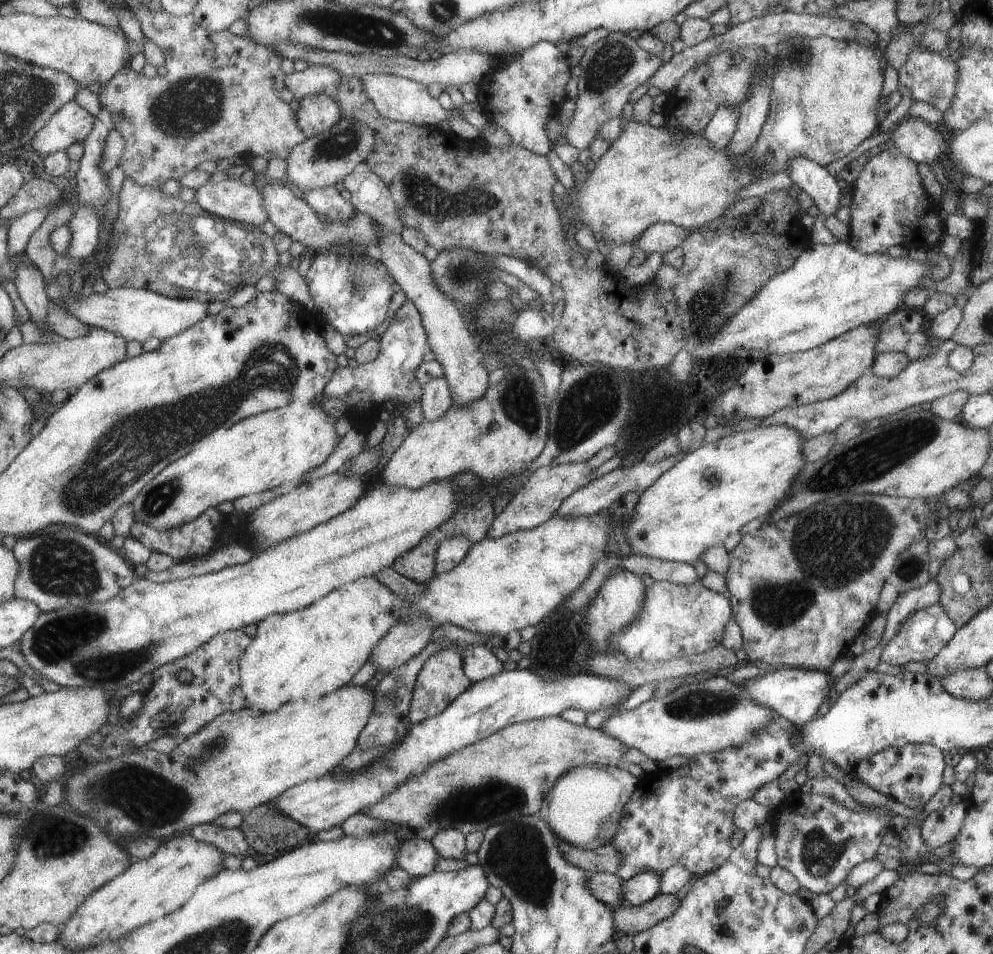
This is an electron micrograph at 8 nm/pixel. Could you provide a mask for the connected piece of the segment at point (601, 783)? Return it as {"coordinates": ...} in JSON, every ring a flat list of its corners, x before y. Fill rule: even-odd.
{"coordinates":[[581,765,562,774,541,801,537,816,565,843,582,849,594,849,610,842,616,833,621,809,629,802,639,778,619,767]]}

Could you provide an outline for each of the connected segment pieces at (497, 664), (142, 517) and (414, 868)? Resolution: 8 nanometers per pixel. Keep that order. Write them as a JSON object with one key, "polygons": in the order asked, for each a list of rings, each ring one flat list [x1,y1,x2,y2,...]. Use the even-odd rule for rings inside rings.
{"polygons":[[[469,645,461,652,462,669,466,677,472,682,499,674,502,662,497,660,491,650,484,645]],[[314,403,269,409,263,414,239,420,239,424,229,430,217,428,199,442,199,450,193,450,193,454,186,454,175,464,169,464,135,497,132,505,136,520,166,531,199,518,208,508,219,506,221,502,233,502,240,496,269,490,291,478,297,482,306,472,325,462,338,440,333,417]],[[405,839,398,848,397,866,409,875,426,875,434,870,438,852,423,839]]]}

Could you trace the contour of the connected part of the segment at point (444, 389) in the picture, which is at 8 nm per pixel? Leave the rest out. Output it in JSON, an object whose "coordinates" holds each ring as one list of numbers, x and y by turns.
{"coordinates":[[443,377,429,379,423,387,419,402,423,421,432,421,442,415,452,404,447,381]]}

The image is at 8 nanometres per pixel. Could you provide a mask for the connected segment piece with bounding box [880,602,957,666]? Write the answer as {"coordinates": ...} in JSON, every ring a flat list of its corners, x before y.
{"coordinates":[[938,602,931,606,912,612,898,628,897,634,882,648,880,661,895,666,903,666,907,662,923,662,934,658,953,638,957,630,954,622]]}

